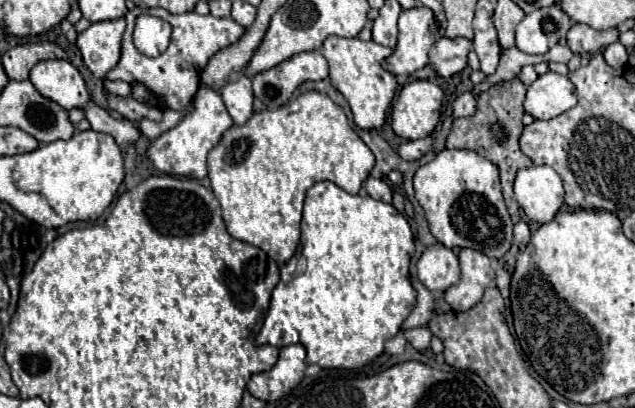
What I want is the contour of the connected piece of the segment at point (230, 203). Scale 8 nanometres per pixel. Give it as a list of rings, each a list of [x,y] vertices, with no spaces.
[[[305,91],[279,109],[255,111],[245,125],[233,125],[207,155],[209,181],[221,203],[223,219],[231,237],[263,249],[279,265],[287,263],[299,245],[301,211],[307,189],[317,181],[335,181],[341,189],[355,195],[375,165],[371,149],[351,129],[347,115],[325,93]]]

